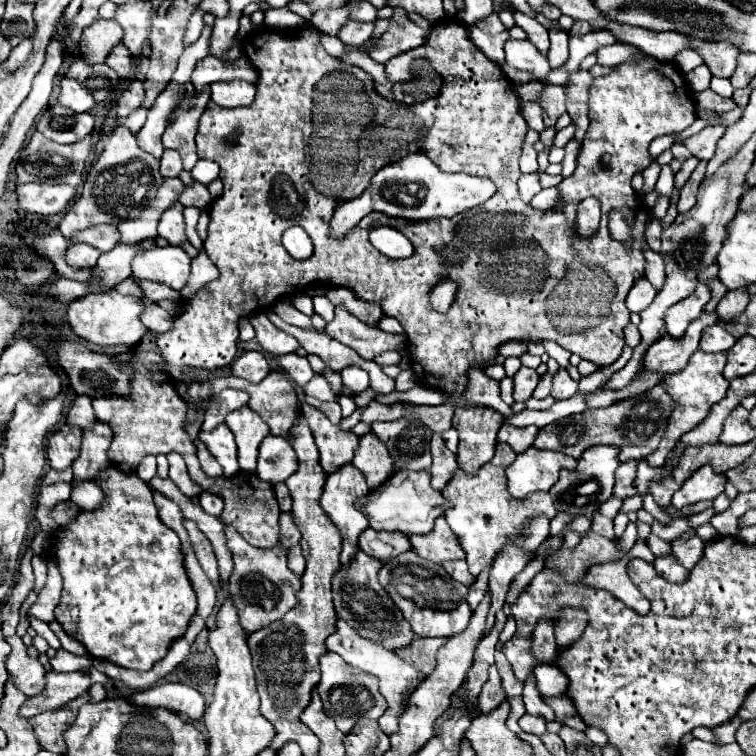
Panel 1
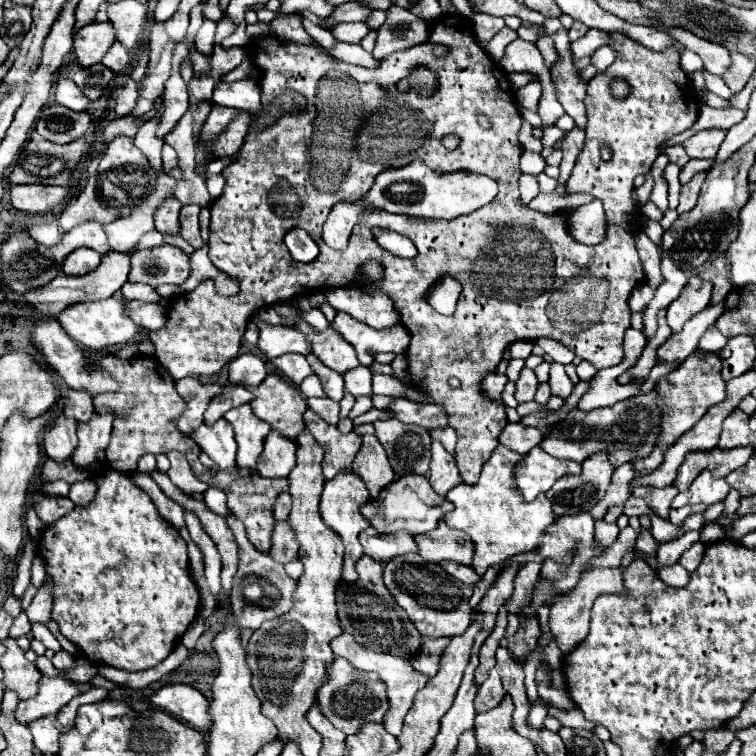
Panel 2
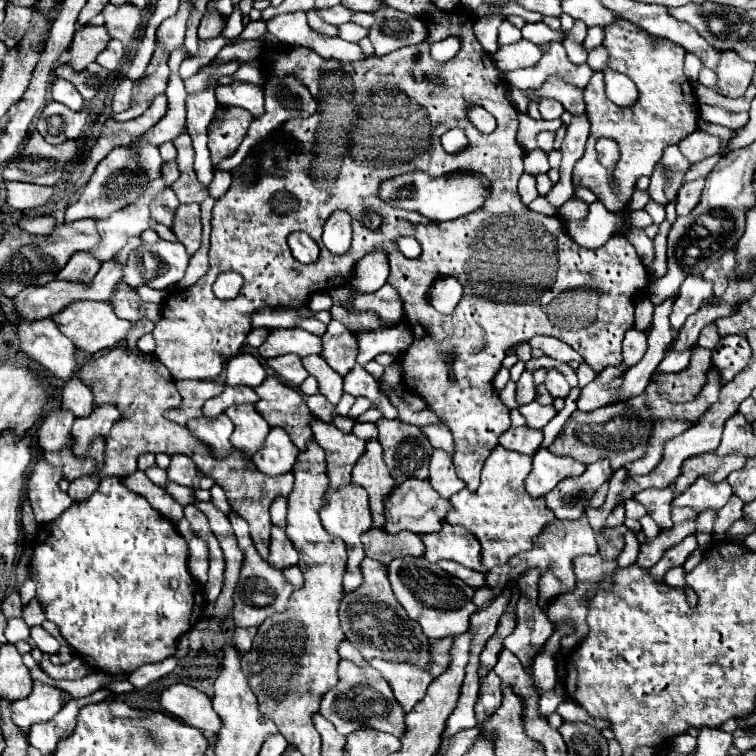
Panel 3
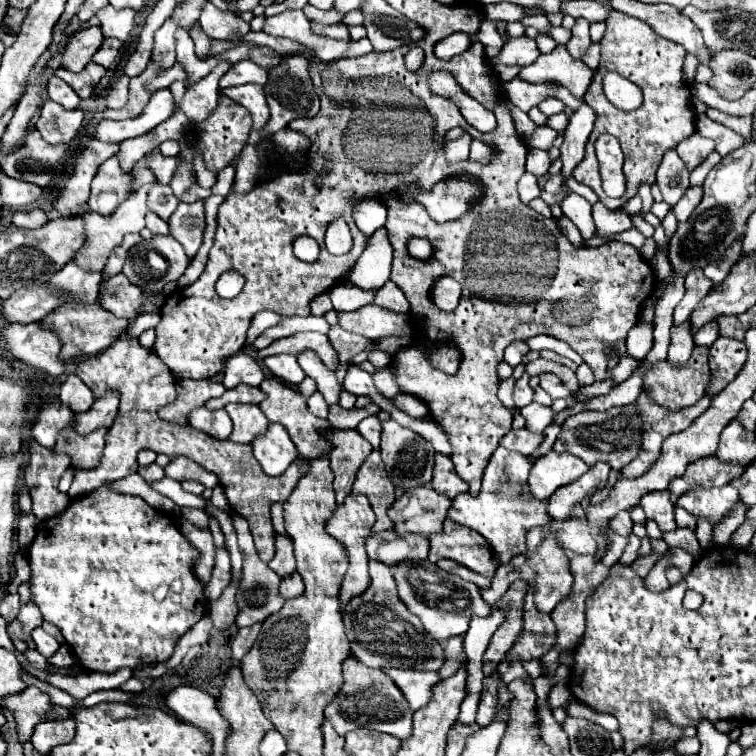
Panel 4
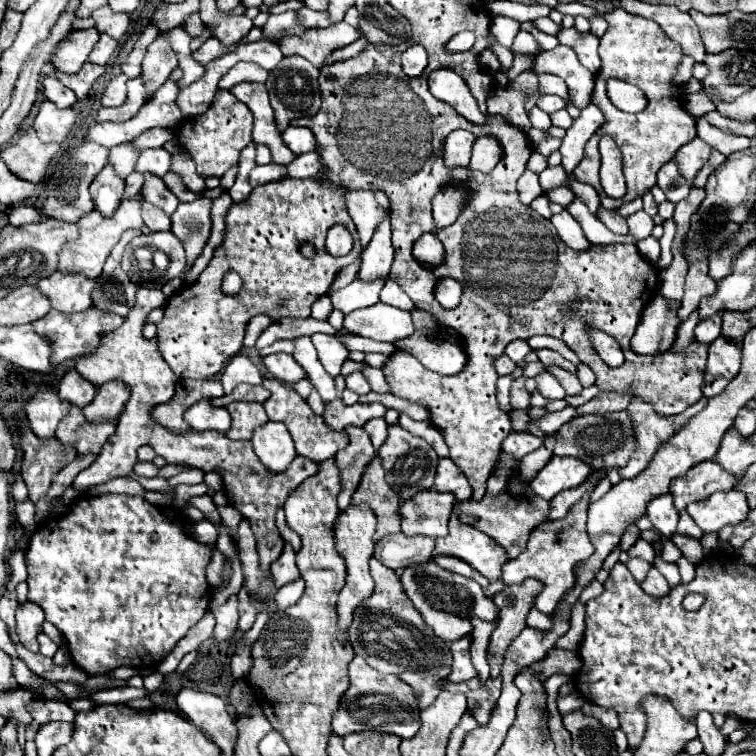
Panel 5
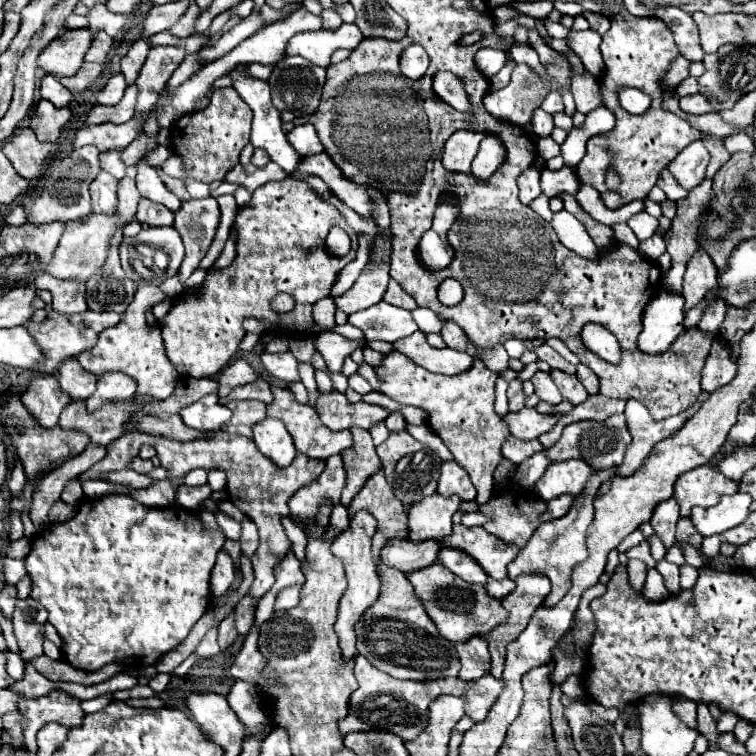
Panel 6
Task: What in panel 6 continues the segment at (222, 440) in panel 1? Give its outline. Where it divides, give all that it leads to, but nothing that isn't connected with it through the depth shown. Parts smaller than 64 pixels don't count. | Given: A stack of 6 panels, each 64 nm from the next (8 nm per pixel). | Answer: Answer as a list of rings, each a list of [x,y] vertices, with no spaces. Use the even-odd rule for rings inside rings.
[[[208,394],[194,404],[180,410],[180,416],[186,426],[202,432],[218,432],[224,422],[230,420],[230,410],[220,404],[216,394]]]

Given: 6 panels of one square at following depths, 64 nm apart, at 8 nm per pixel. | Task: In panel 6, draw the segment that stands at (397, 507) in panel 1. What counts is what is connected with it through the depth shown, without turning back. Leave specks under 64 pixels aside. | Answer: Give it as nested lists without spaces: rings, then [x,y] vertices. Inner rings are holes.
[[[440,494],[426,496],[422,502],[412,504],[408,508],[408,524],[410,524],[410,540],[444,540],[452,534],[452,516],[460,510],[460,498],[450,496],[444,498]]]

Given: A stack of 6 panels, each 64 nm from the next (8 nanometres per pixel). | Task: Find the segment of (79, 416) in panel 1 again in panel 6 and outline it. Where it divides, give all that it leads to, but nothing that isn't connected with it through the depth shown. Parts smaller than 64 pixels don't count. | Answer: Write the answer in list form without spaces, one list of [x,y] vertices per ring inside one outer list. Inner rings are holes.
[[[68,358],[60,364],[60,386],[64,392],[70,394],[72,400],[86,400],[94,390],[98,378],[90,372],[86,372],[76,358]]]

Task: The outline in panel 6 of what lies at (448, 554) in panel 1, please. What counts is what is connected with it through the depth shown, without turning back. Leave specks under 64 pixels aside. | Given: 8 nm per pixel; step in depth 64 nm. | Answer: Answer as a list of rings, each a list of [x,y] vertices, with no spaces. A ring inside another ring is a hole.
[[[462,524],[454,526],[452,536],[442,540],[444,546],[454,544],[454,548],[464,548],[468,556],[476,558],[478,564],[496,580],[504,580],[508,576],[506,566],[516,558],[518,546],[506,544],[498,536],[488,534],[484,528],[466,528]]]

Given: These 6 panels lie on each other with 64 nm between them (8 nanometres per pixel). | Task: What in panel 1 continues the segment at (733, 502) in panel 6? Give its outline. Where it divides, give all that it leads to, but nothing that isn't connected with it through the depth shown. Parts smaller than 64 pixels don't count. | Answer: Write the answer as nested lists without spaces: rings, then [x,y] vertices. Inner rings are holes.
[[[704,466],[700,470],[696,470],[690,480],[686,480],[686,484],[674,494],[672,498],[672,506],[674,508],[682,508],[700,500],[716,500],[726,486],[726,476],[724,474],[716,474],[712,472],[712,468]]]

